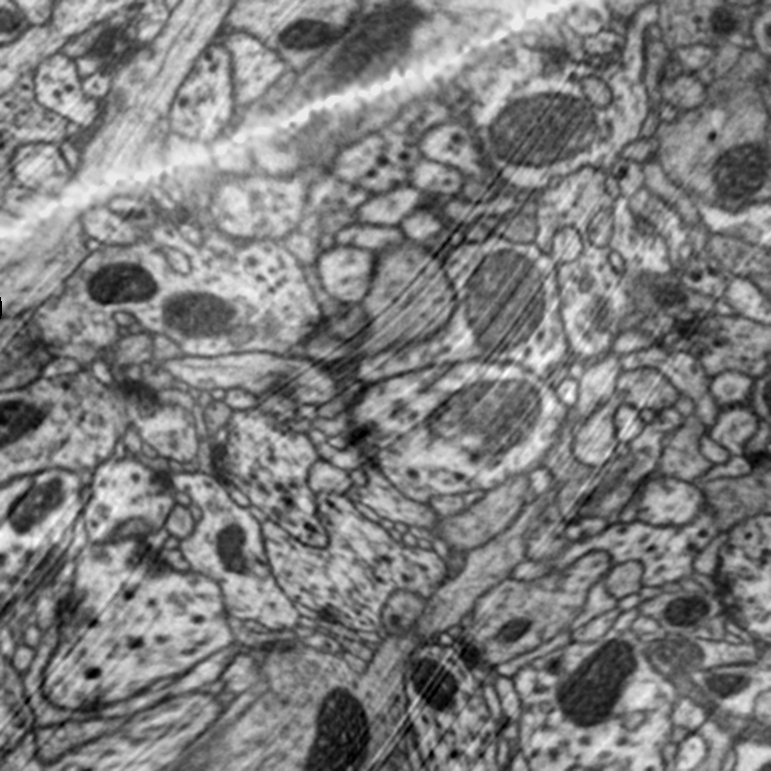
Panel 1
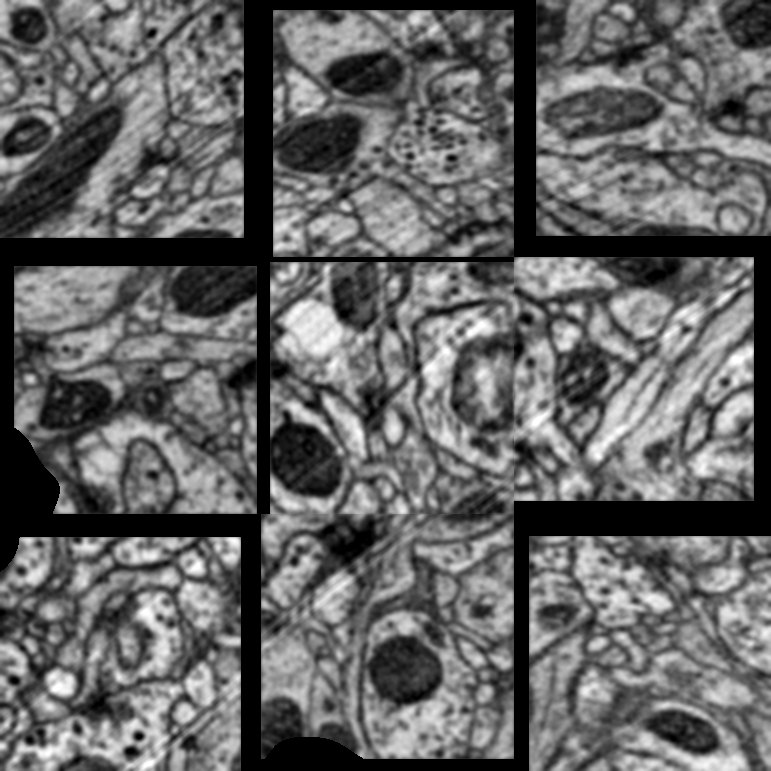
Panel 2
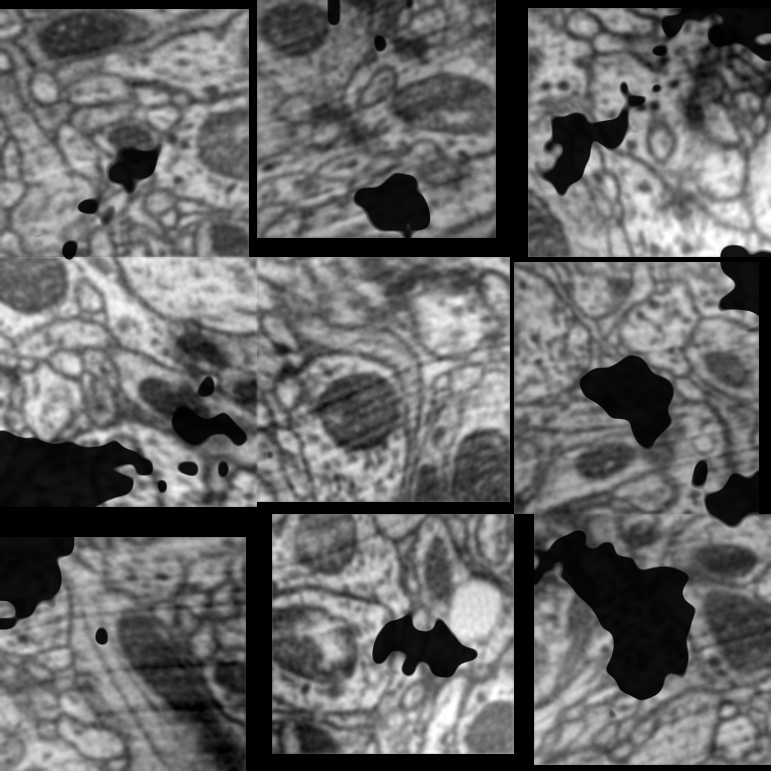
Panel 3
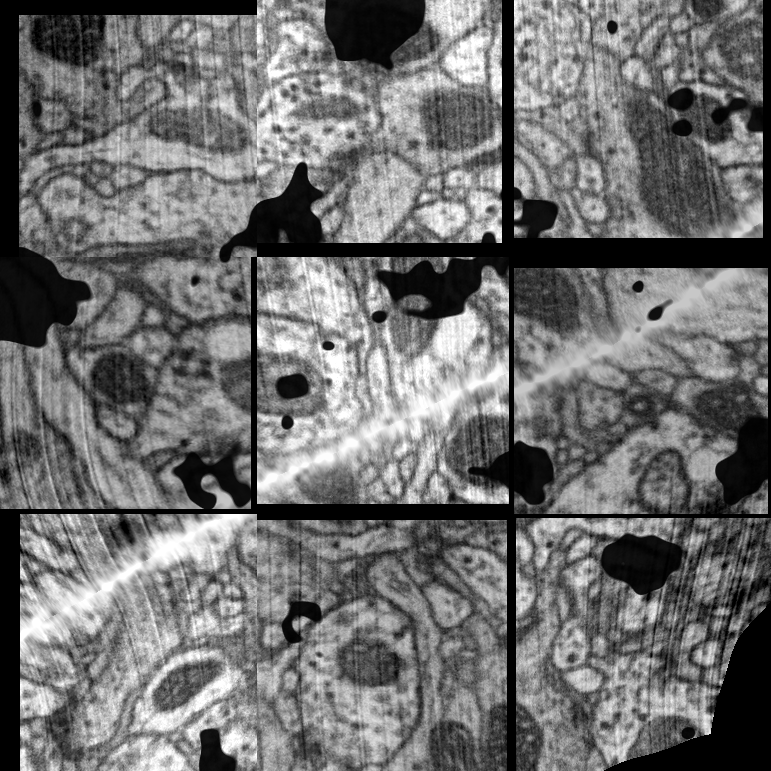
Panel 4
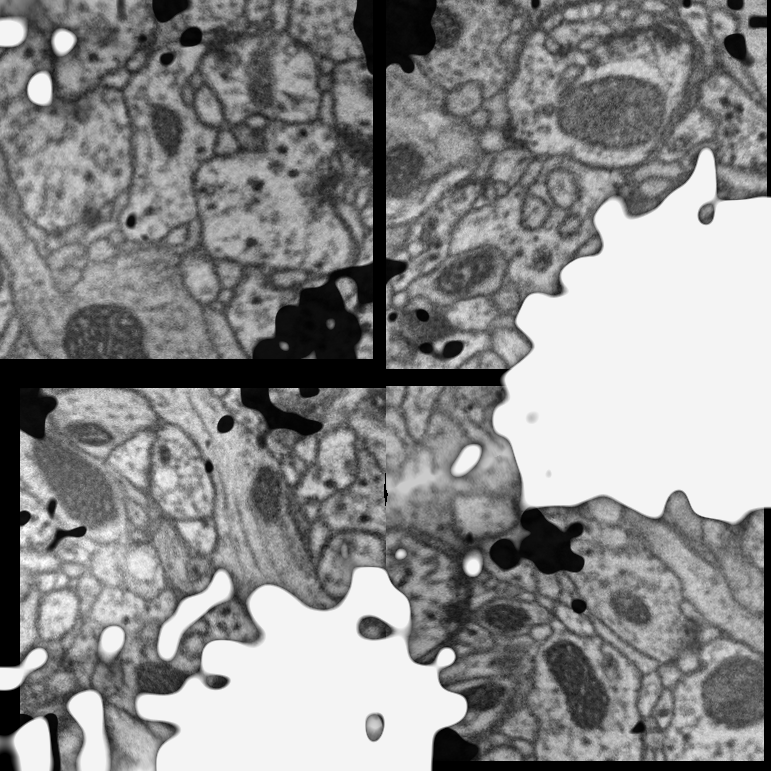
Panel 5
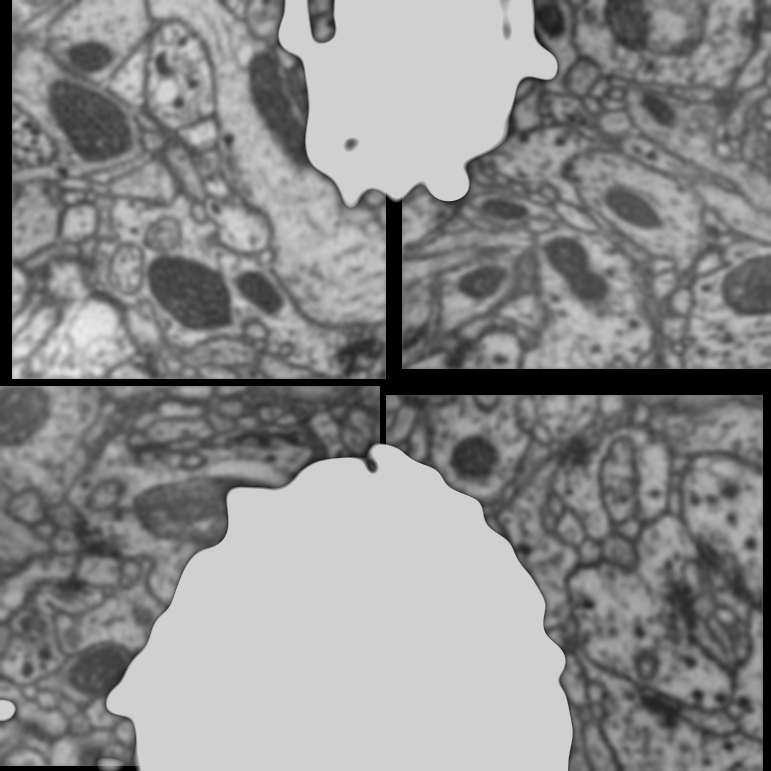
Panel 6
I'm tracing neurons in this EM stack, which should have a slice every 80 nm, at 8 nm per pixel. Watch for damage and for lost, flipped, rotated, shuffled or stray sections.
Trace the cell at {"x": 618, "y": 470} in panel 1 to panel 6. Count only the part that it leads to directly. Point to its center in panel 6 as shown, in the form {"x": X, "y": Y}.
{"x": 581, "y": 79}

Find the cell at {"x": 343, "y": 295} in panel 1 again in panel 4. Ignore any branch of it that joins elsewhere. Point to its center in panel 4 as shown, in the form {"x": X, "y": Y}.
{"x": 446, "y": 217}

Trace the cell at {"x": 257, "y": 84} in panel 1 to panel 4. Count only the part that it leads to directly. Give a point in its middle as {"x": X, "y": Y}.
{"x": 469, "y": 63}

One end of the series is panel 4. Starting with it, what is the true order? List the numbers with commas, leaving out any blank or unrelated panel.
4, 2, 3, 6, 5, 1

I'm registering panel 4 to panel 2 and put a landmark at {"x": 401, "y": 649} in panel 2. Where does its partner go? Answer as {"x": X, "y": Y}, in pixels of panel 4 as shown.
{"x": 373, "y": 641}

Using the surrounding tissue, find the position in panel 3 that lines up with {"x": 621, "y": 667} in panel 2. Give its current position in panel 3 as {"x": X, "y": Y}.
{"x": 676, "y": 405}

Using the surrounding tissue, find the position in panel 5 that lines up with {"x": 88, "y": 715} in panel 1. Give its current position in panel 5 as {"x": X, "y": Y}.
{"x": 304, "y": 277}

